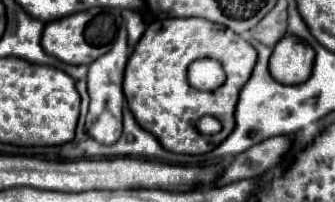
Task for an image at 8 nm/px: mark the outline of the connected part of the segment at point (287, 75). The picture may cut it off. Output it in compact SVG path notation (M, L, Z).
M284 36L270 58L270 74L280 84L302 84L310 78L314 50L296 36Z

